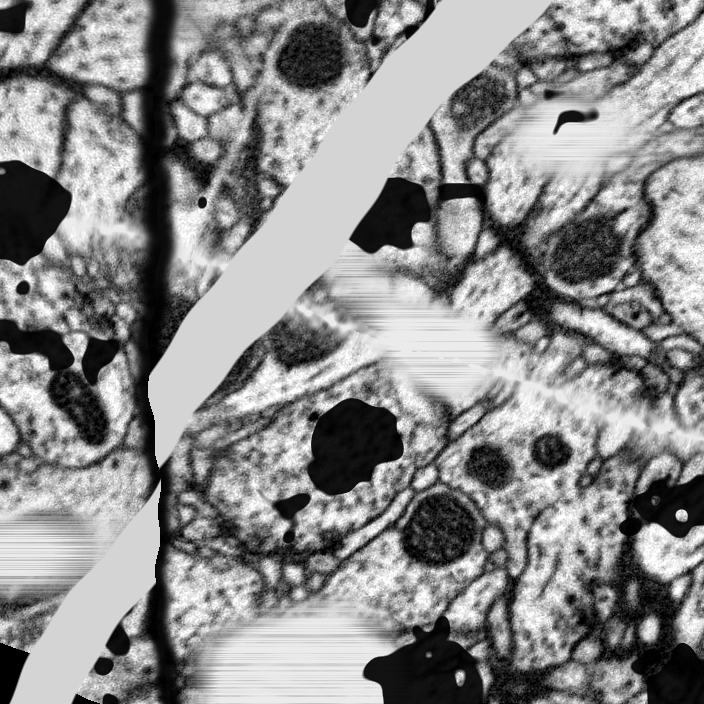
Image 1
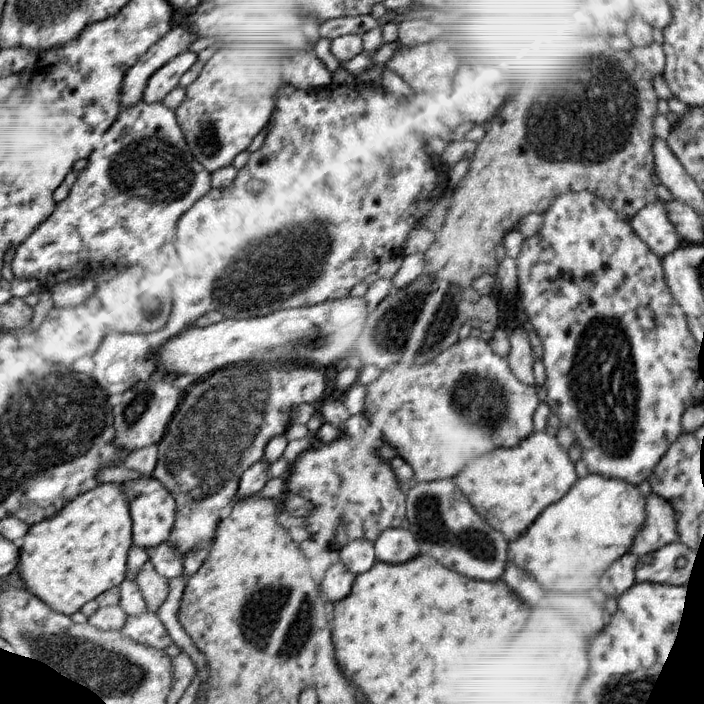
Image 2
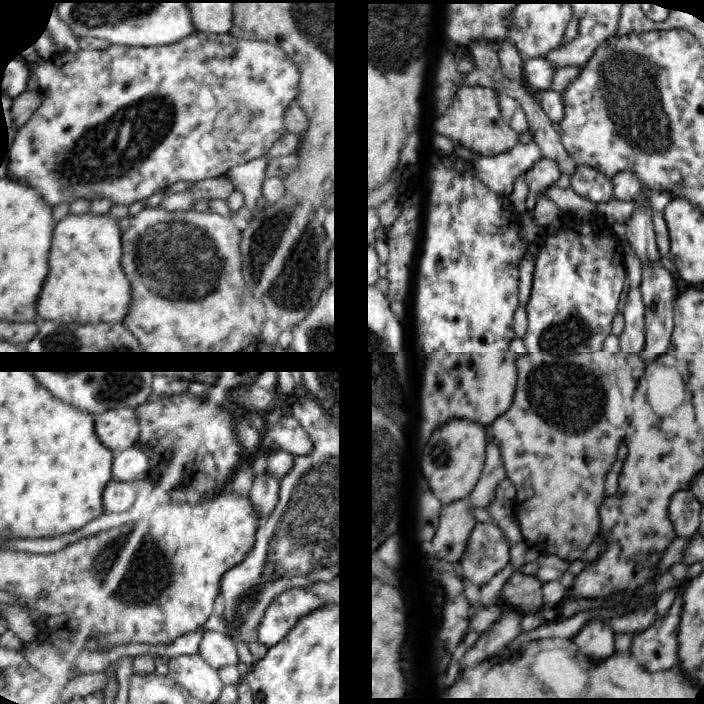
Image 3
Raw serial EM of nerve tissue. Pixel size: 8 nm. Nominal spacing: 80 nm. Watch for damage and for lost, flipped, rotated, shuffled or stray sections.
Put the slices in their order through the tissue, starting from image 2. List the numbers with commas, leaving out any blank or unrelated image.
2, 3, 1

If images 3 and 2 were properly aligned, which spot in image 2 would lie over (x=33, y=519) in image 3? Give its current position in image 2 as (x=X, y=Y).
(x=373, y=660)

